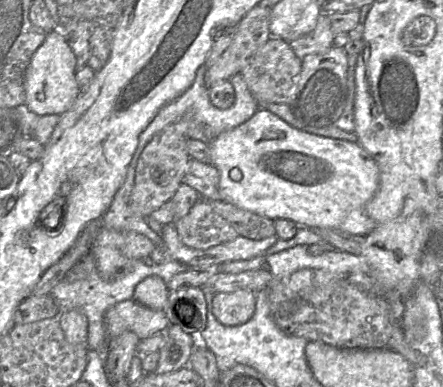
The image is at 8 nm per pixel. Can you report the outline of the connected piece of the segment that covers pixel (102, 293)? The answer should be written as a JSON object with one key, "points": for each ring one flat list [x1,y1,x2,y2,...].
{"points":[[93,251,88,252,75,266,67,272,68,278,62,279,54,286,50,295,55,300,59,314,79,310,84,313,88,319,88,350,97,350,103,360,103,367,107,361,107,337,104,326,104,315,115,304,131,300,133,298,135,287,138,283,151,275,157,275,167,284,175,275,185,272,190,267,178,261,167,261,153,266,146,265,143,260,136,260,128,269,124,269,120,275,114,279,104,279,100,276]]}

